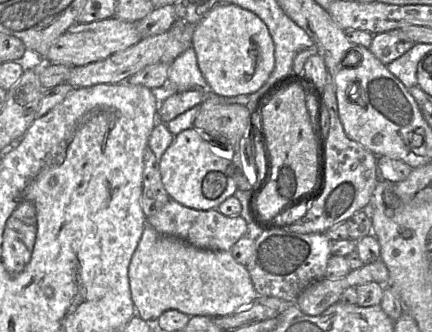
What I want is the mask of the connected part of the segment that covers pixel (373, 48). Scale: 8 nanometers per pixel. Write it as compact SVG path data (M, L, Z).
M395 29L374 35L369 50L387 66L409 51L415 44L402 30Z

